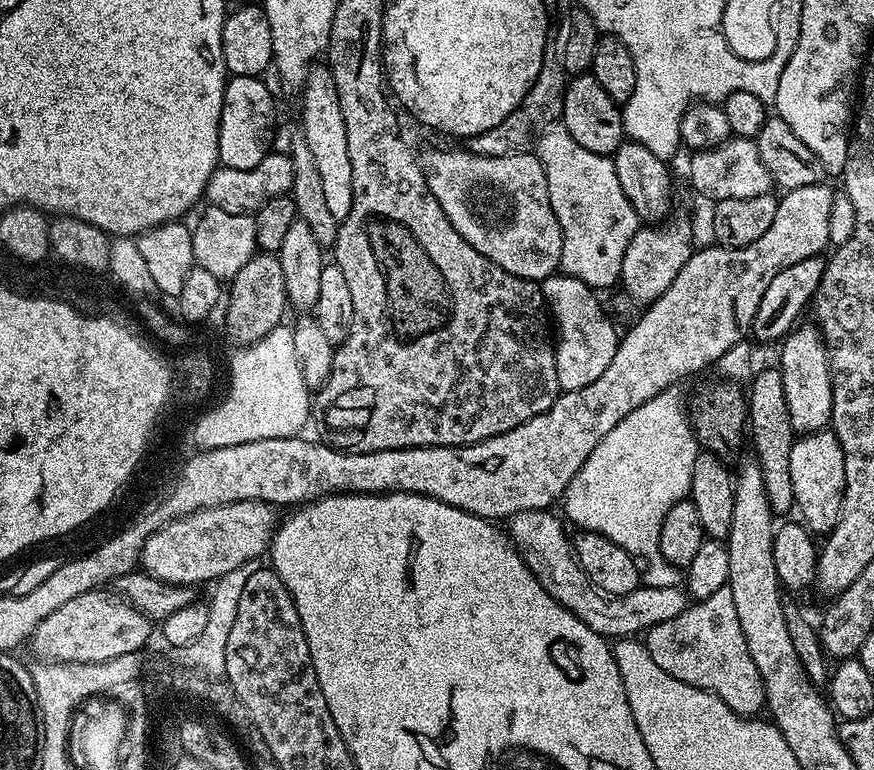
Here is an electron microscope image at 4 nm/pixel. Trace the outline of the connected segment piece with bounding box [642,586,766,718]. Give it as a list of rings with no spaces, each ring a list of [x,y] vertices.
[[[727,586],[707,600],[693,603],[682,614],[649,628],[642,643],[666,674],[714,694],[740,716],[755,717],[756,711],[765,707],[766,682],[758,674],[754,658],[750,658],[750,646],[746,646],[746,634],[742,634],[742,622],[738,622],[738,610],[734,610],[734,594]]]

